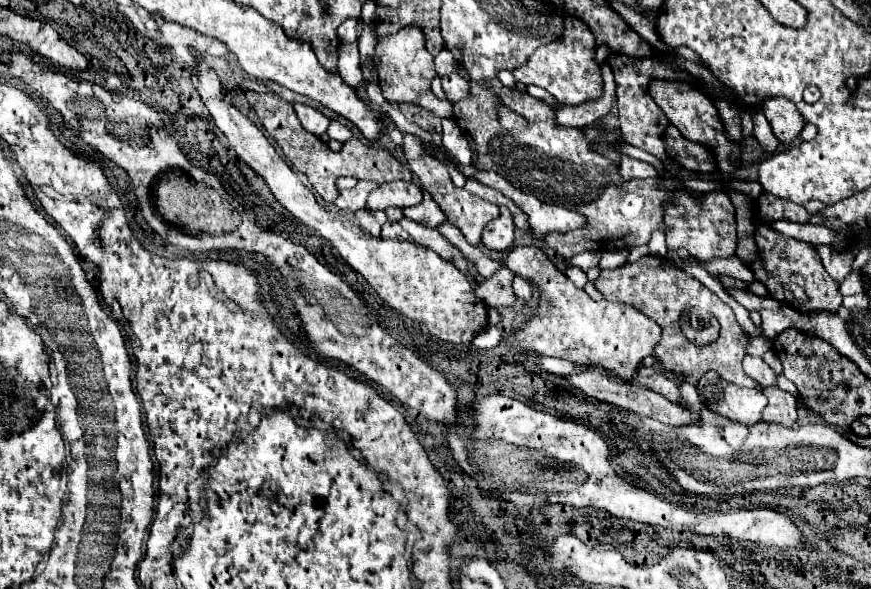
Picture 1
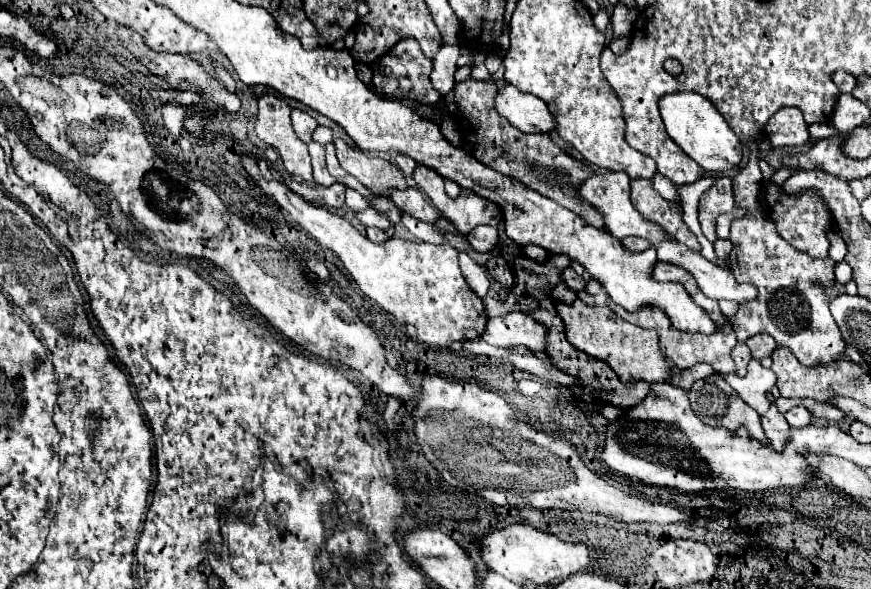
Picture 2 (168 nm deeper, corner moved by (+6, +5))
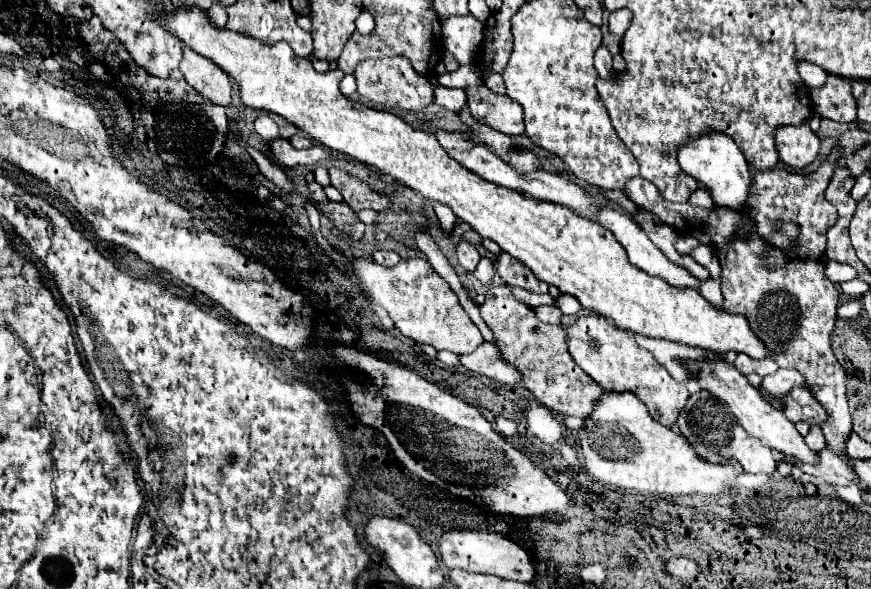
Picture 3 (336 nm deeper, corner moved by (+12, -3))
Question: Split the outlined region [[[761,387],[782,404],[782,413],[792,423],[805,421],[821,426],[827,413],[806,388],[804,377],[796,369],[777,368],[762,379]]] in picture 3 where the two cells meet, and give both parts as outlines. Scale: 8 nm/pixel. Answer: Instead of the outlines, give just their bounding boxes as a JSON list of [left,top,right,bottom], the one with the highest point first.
[[761,368,806,399],[777,387,827,426]]

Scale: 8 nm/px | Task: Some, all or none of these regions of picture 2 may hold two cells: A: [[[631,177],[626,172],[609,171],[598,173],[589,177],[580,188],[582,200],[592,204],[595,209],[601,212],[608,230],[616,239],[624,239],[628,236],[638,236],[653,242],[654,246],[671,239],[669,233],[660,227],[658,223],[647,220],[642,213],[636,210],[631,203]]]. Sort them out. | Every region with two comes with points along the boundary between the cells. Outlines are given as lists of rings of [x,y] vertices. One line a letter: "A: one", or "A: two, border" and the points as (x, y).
A: one

